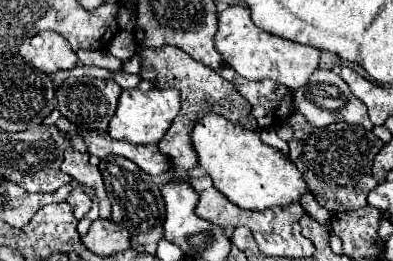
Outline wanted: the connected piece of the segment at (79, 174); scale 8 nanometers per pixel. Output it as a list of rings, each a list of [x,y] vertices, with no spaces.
[[[76,149],[66,151],[60,169],[66,175],[70,175],[72,179],[76,179],[80,185],[92,187],[94,193],[96,193],[96,197],[98,197],[100,217],[102,219],[110,219],[110,199],[106,195],[106,189],[104,189],[104,183],[102,183],[102,175],[100,175],[98,167],[92,167],[88,163],[88,153],[80,153]]]

